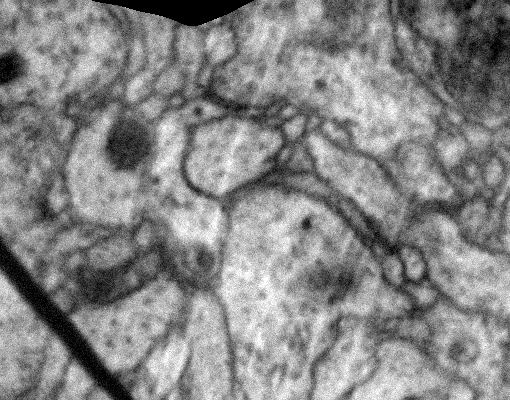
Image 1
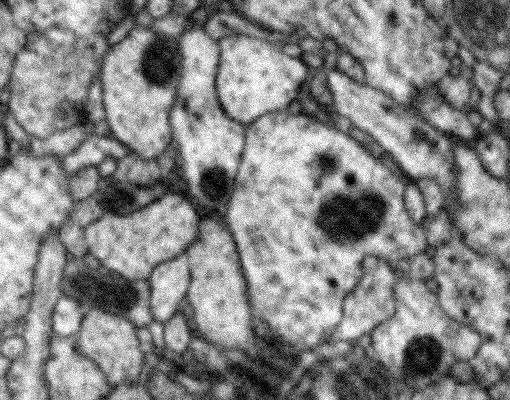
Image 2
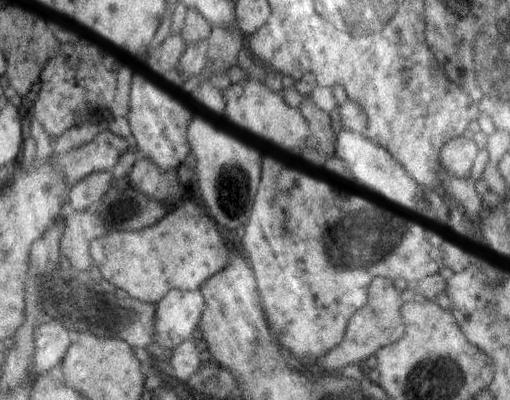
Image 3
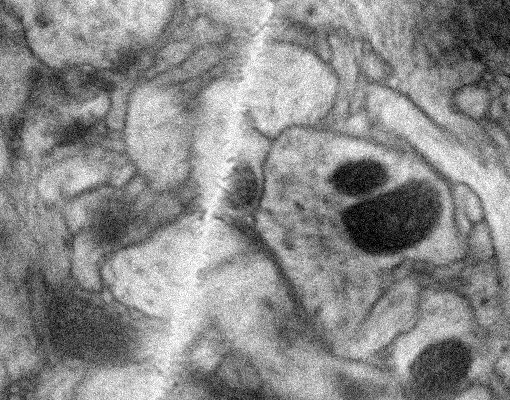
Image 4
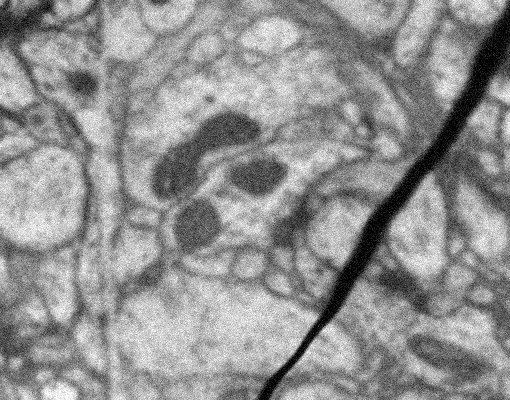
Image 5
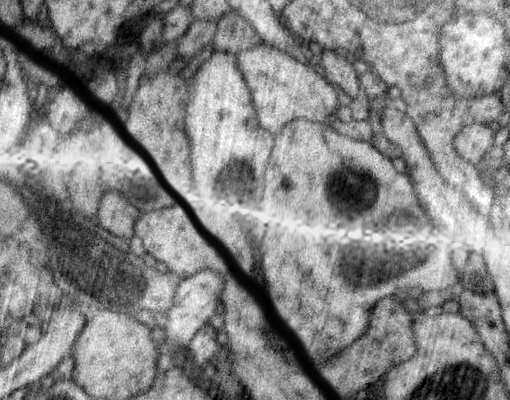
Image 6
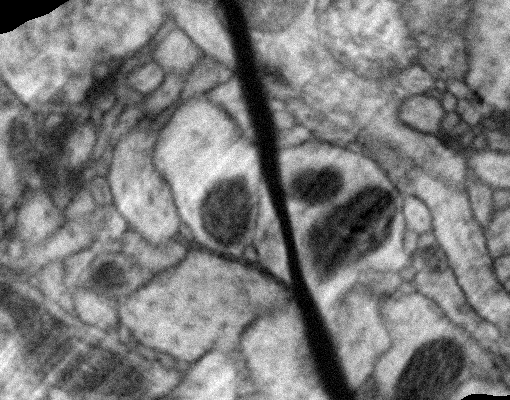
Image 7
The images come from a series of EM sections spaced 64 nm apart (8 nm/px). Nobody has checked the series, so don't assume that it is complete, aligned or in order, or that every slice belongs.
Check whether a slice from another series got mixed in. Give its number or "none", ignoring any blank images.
5

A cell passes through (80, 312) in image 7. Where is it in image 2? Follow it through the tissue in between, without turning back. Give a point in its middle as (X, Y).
(85, 213)

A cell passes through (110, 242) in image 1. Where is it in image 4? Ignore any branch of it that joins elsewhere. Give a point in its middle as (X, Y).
(157, 209)

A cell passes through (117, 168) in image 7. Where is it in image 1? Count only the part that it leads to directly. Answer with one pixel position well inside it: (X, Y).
(114, 148)

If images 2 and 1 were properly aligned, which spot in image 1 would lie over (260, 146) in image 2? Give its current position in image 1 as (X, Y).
(239, 217)

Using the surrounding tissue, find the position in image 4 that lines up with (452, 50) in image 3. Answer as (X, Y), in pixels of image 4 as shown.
(455, 6)

